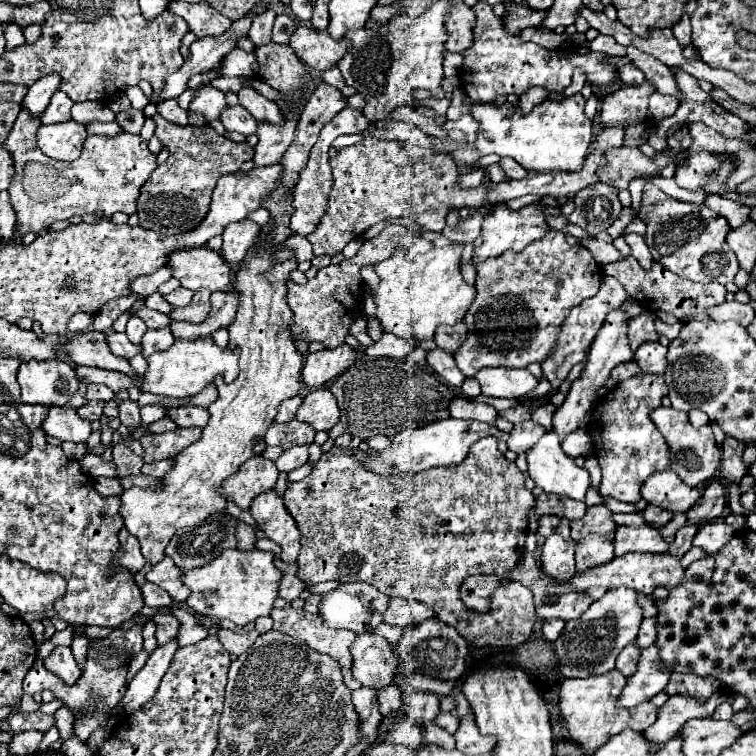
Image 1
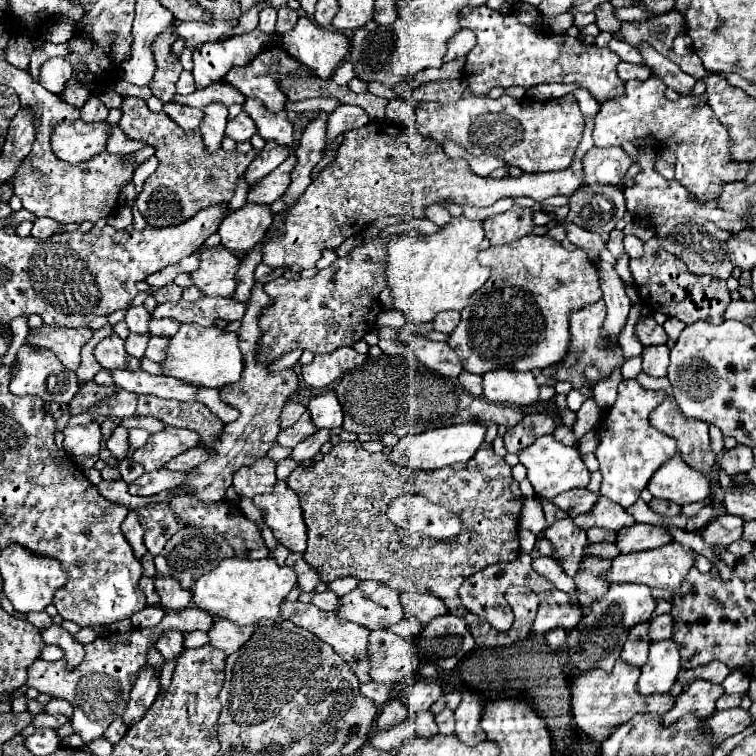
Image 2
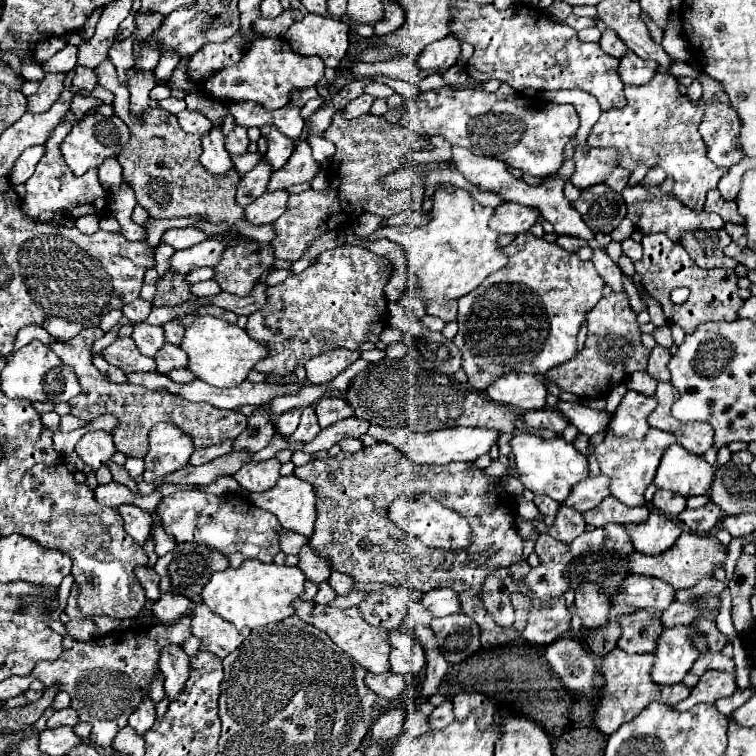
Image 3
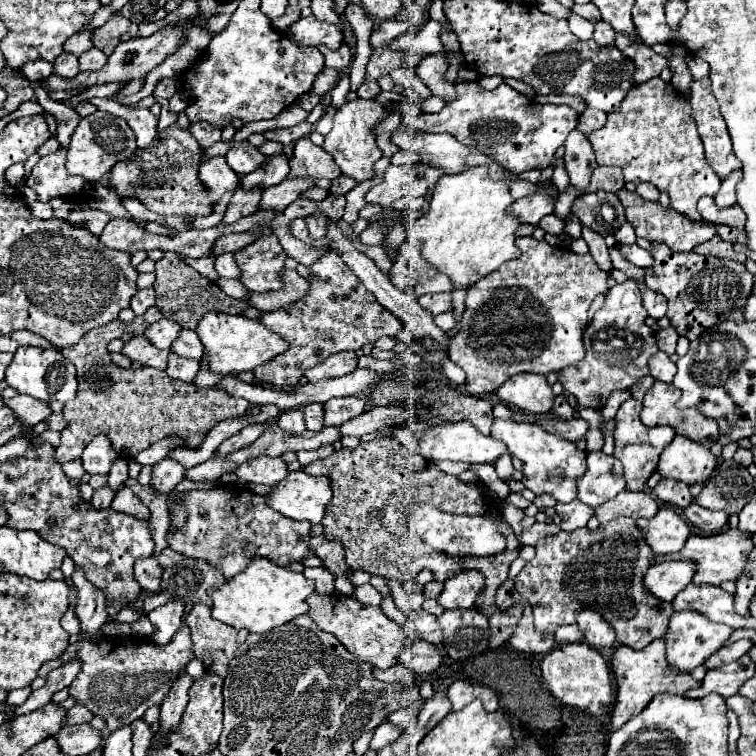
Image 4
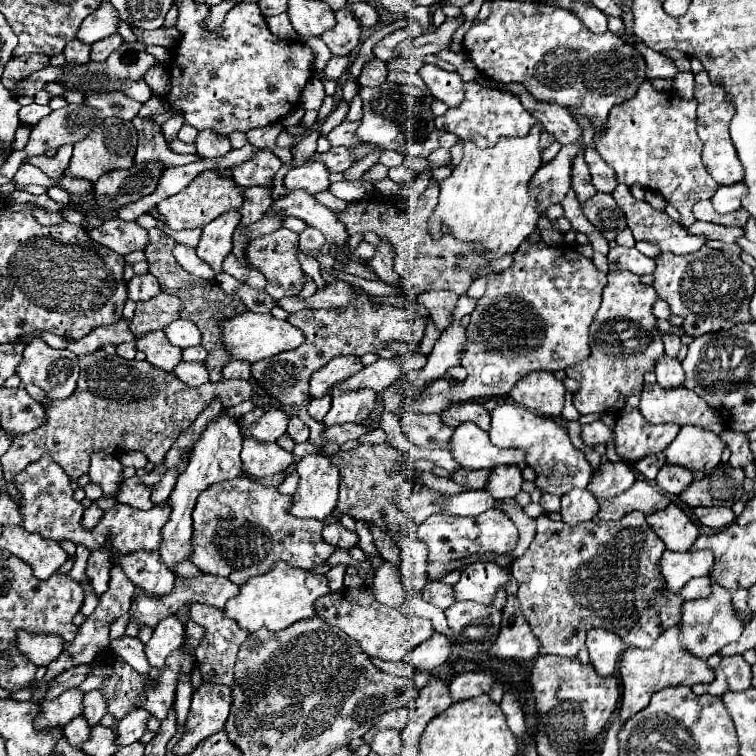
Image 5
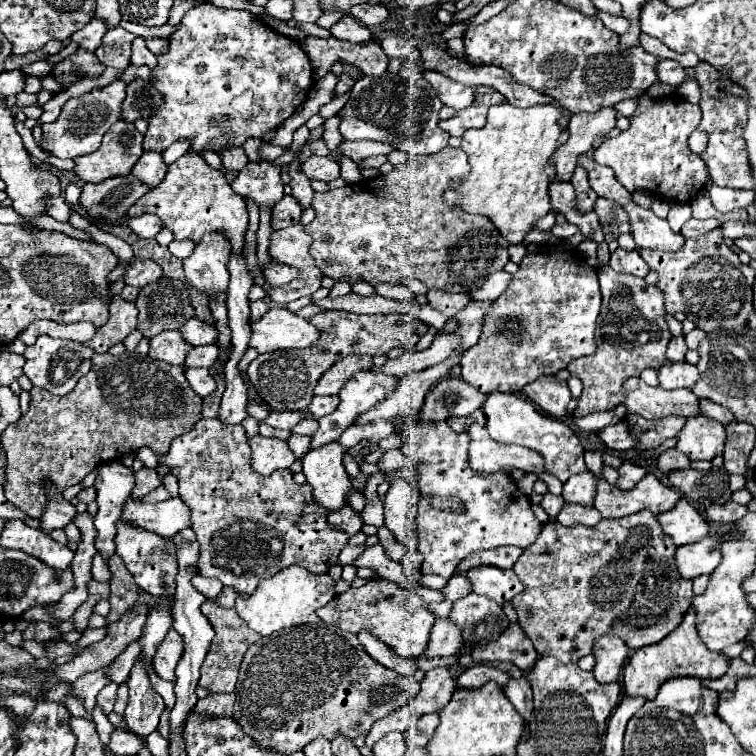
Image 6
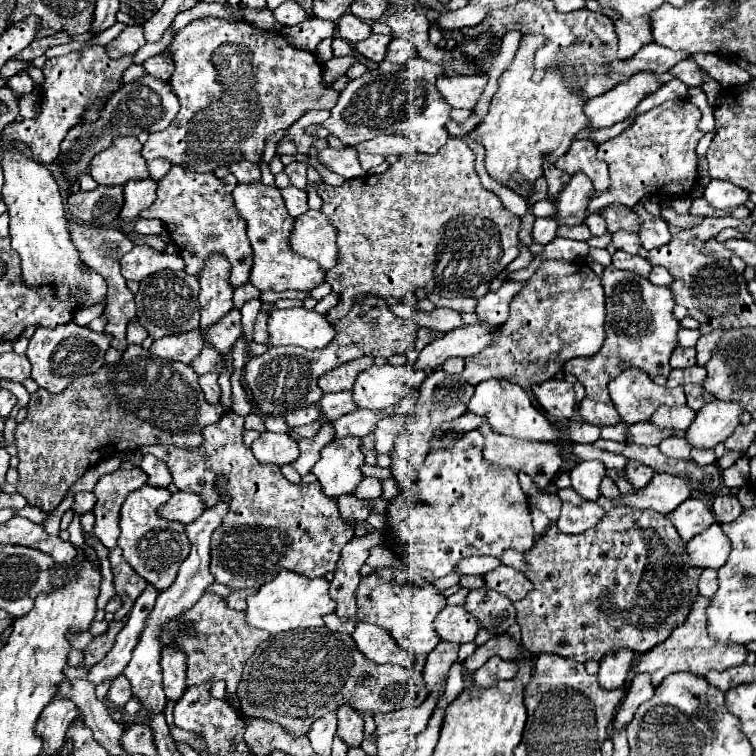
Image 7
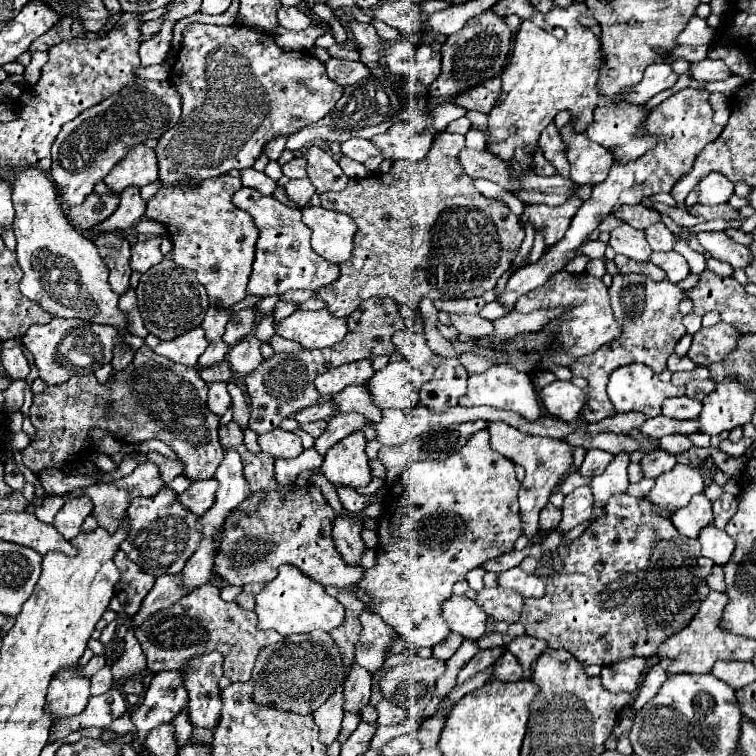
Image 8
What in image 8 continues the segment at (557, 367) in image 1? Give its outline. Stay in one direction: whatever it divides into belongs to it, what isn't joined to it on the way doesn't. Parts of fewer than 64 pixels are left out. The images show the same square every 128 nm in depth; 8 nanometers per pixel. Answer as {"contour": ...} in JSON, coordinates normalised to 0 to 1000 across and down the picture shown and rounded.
{"contour":[[[852,362],[812,365],[810,378],[807,378],[807,397],[810,397],[812,418],[815,418],[815,423],[820,423],[823,444],[817,450],[812,450],[810,455],[802,455],[778,471],[770,471],[767,476],[762,476],[754,484],[757,495],[772,497],[778,503],[778,513],[775,513],[778,532],[770,545],[770,553],[775,558],[794,558],[796,553],[815,548],[815,542],[802,521],[802,505],[804,505],[804,497],[810,489],[815,489],[825,481],[836,481],[836,479],[854,481],[868,495],[881,489],[884,471],[892,466],[894,452],[907,442],[907,434],[902,431],[902,415],[897,410],[897,402],[902,394],[905,394],[905,384],[886,370],[865,373],[862,368],[857,368]]]}

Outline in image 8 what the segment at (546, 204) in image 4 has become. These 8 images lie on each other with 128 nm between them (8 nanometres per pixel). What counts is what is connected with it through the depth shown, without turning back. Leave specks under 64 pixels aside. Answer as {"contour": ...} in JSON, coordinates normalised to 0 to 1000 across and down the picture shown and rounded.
{"contour":[[[873,82],[873,85],[860,85],[852,95],[852,103],[847,111],[841,111],[841,116],[825,122],[825,130],[831,135],[841,135],[841,138],[852,138],[857,135],[865,124],[884,119],[894,111],[897,98],[889,93],[886,85]]]}

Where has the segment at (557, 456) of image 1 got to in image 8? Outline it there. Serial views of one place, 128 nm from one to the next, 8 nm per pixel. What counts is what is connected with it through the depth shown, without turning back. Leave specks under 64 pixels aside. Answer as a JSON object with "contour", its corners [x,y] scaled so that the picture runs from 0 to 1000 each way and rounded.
{"contour":[[[653,481],[646,487],[646,492],[622,495],[619,497],[619,519],[614,526],[608,526],[608,534],[611,537],[651,537],[651,540],[677,542],[677,545],[690,548],[698,556],[709,556],[717,548],[701,497],[693,492],[685,492],[675,481]]]}

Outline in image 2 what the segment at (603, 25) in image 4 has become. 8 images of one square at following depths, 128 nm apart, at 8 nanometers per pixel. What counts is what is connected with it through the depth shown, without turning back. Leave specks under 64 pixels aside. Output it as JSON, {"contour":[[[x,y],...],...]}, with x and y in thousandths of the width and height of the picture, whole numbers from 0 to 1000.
{"contour":[[[810,50],[807,58],[804,58],[804,63],[807,63],[810,69],[815,69],[815,71],[820,74],[820,79],[825,79],[825,82],[841,82],[841,85],[849,85],[849,82],[852,82],[849,74],[847,74],[847,69],[841,69],[841,63],[833,61],[833,58],[825,56],[825,53]]]}

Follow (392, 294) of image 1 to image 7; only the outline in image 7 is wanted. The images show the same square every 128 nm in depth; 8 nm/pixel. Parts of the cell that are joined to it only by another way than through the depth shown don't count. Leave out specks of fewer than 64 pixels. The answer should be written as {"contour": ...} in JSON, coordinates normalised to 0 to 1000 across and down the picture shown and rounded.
{"contour":[[[717,45],[690,48],[675,90],[659,106],[659,119],[651,130],[646,153],[622,175],[622,180],[643,196],[643,225],[661,243],[669,243],[675,233],[706,241],[717,233],[720,201],[730,201],[730,212],[735,214],[751,201],[759,180],[778,167],[778,153],[772,151],[778,130],[767,116],[757,114],[762,106],[759,98],[743,87],[728,87],[720,93],[714,108],[704,106],[706,71],[722,56],[725,50]]]}

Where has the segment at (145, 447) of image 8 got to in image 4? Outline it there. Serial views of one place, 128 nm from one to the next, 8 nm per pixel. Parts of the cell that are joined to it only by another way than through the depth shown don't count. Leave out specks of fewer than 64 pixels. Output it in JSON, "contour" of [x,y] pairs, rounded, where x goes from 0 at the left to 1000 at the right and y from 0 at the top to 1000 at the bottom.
{"contour":[[[286,643],[280,648],[254,648],[243,653],[243,667],[249,672],[249,688],[241,701],[235,701],[222,717],[225,722],[243,733],[246,738],[267,741],[280,749],[286,749],[299,767],[310,765],[315,757],[320,757],[339,735],[360,738],[368,749],[384,749],[386,743],[399,743],[402,738],[415,735],[410,728],[410,698],[413,693],[407,688],[384,688],[378,683],[370,683],[354,669],[354,656],[339,653],[325,646],[312,643]]]}

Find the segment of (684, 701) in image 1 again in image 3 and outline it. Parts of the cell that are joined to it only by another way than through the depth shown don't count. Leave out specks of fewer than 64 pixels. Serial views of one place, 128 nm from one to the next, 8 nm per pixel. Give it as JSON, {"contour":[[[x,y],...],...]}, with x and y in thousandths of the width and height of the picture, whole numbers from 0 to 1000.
{"contour":[[[937,886],[931,894],[926,894],[923,905],[915,910],[913,921],[902,929],[897,929],[892,937],[894,939],[910,939],[918,931],[926,929],[947,929],[952,923],[968,921],[968,915],[974,915],[974,894],[963,892],[963,889],[950,889],[950,886]]]}

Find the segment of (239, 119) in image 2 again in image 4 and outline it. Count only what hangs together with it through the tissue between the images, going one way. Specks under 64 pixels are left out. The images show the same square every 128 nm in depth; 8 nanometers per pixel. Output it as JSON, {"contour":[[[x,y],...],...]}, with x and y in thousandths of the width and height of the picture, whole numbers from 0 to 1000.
{"contour":[[[317,188],[310,196],[304,196],[304,201],[299,204],[299,214],[317,235],[323,235],[325,230],[347,222],[354,214],[354,206],[347,204],[331,188]]]}

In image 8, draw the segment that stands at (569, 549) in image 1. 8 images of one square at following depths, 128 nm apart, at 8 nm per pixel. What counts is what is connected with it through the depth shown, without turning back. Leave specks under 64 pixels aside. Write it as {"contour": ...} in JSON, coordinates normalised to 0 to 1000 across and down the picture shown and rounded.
{"contour":[[[783,593],[775,598],[775,606],[772,606],[772,614],[767,616],[767,627],[772,630],[788,630],[788,627],[796,627],[802,622],[802,616],[810,611],[810,601],[807,598],[799,598],[799,595],[791,595],[791,593]]]}

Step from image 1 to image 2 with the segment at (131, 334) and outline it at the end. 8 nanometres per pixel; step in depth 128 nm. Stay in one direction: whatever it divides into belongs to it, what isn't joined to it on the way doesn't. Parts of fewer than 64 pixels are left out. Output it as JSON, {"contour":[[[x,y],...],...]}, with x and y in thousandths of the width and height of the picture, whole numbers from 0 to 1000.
{"contour":[[[172,405],[167,410],[167,429],[172,434],[172,439],[196,439],[196,426],[198,426],[198,413],[190,405]]]}

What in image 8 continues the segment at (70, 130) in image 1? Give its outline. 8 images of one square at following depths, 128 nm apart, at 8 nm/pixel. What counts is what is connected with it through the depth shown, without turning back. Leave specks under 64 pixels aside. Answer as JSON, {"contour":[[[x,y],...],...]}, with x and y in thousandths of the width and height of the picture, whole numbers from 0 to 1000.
{"contour":[[[183,190],[180,196],[175,196],[175,201],[169,201],[169,209],[159,212],[159,217],[153,217],[153,222],[148,222],[148,228],[138,235],[140,246],[159,257],[164,249],[172,246],[193,246],[206,241],[209,235],[209,212],[206,212],[206,201],[190,190]]]}

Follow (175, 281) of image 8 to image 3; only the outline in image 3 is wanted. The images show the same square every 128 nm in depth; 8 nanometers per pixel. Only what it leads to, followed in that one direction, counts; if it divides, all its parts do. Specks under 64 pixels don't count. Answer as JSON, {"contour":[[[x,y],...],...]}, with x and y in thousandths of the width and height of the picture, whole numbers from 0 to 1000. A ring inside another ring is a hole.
{"contour":[[[201,407],[201,413],[196,415],[196,421],[190,423],[193,429],[217,429],[228,423],[228,410],[225,407]],[[130,431],[114,434],[101,447],[95,447],[90,452],[71,452],[69,466],[79,476],[87,476],[87,481],[93,481],[101,489],[101,497],[108,508],[108,519],[93,529],[93,540],[95,540],[93,548],[101,553],[116,556],[116,558],[122,558],[127,550],[135,550],[135,548],[146,548],[146,550],[156,553],[156,563],[148,571],[156,598],[161,598],[167,603],[190,606],[196,601],[196,571],[201,569],[201,563],[206,563],[212,558],[225,558],[235,566],[241,566],[254,579],[259,595],[275,593],[275,590],[288,587],[291,582],[299,582],[299,579],[312,579],[328,561],[328,553],[323,548],[317,548],[315,542],[291,542],[272,532],[251,532],[235,521],[222,519],[222,516],[201,519],[190,511],[180,511],[180,508],[169,508],[169,505],[167,508],[146,505],[122,481],[122,455],[127,452],[127,447],[132,447],[138,442],[140,439]]]}

